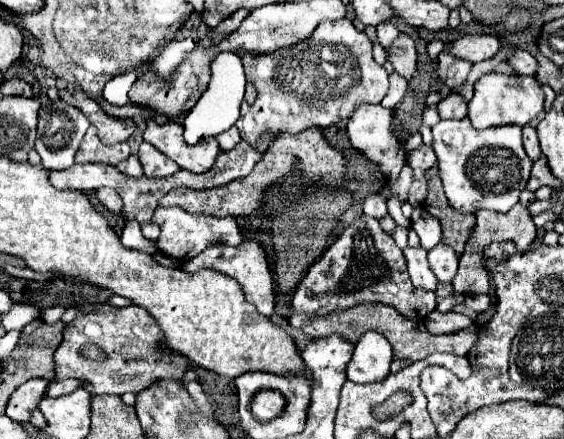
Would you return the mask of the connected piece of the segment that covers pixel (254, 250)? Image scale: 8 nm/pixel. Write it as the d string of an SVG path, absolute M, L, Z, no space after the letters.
M247 239L247 241L243 241L243 245L239 245L235 249L231 249L227 245L211 245L203 253L199 253L199 257L193 257L191 261L183 263L183 269L189 271L189 273L201 271L201 269L213 269L217 273L223 273L223 275L235 279L243 287L243 293L245 293L247 301L253 303L261 315L271 317L271 313L275 309L275 303L273 303L273 279L271 279L271 273L269 273L265 251L257 241Z

